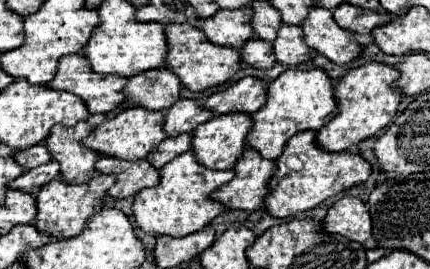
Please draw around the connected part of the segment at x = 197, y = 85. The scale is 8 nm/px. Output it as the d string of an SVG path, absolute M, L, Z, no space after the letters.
M187 23L183 25L167 25L167 43L169 43L169 55L167 55L167 67L181 79L181 83L191 91L205 91L211 87L219 87L223 83L229 83L235 73L239 71L241 57L239 51L233 47L221 47L213 45L205 33L197 27L191 27Z

